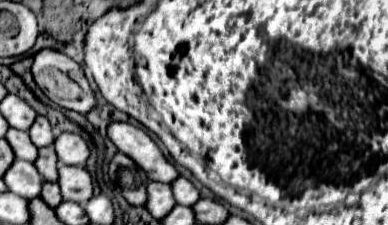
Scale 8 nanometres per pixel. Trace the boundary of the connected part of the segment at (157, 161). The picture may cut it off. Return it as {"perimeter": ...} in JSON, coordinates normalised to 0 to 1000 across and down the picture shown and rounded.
{"perimeter":[[[286,542],[276,569],[281,613],[307,658],[307,676],[343,702],[353,729],[379,756],[389,800],[405,809],[451,809],[461,764],[430,702],[415,684],[410,649],[389,622],[379,578],[322,551],[322,542]]]}

